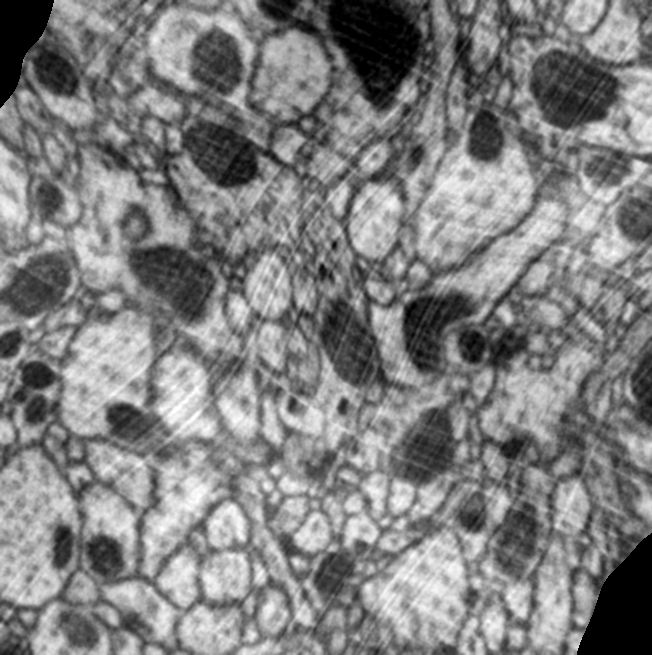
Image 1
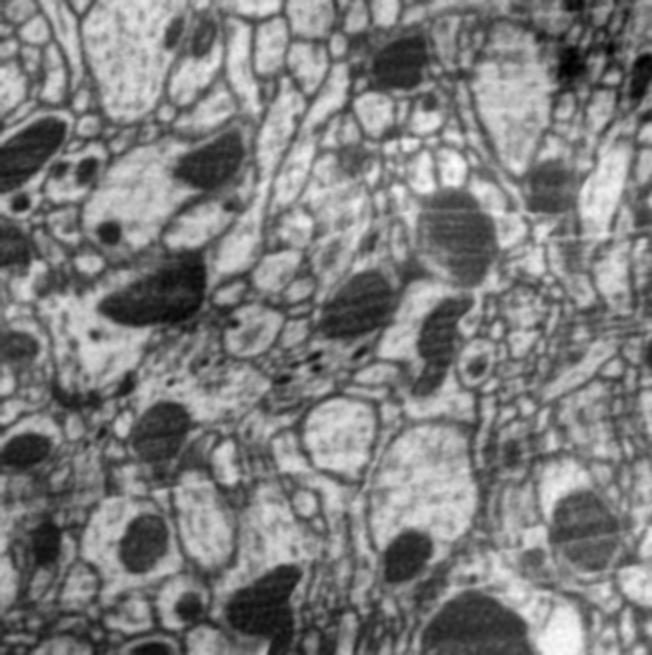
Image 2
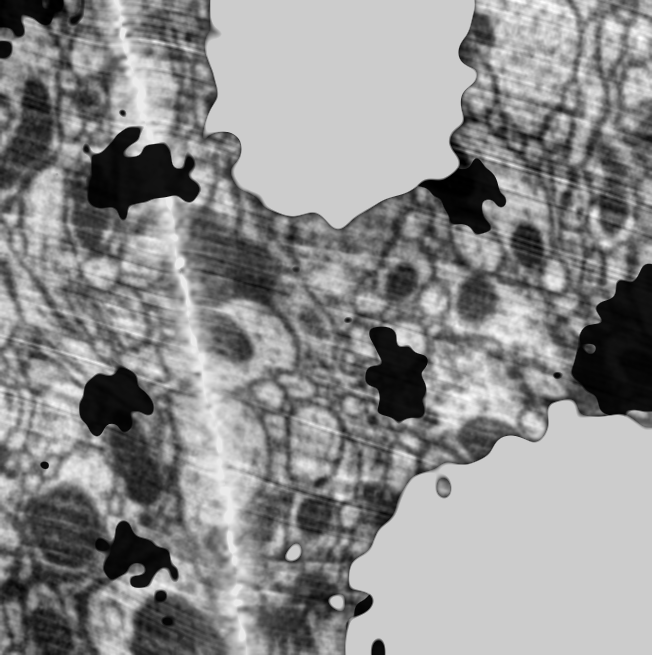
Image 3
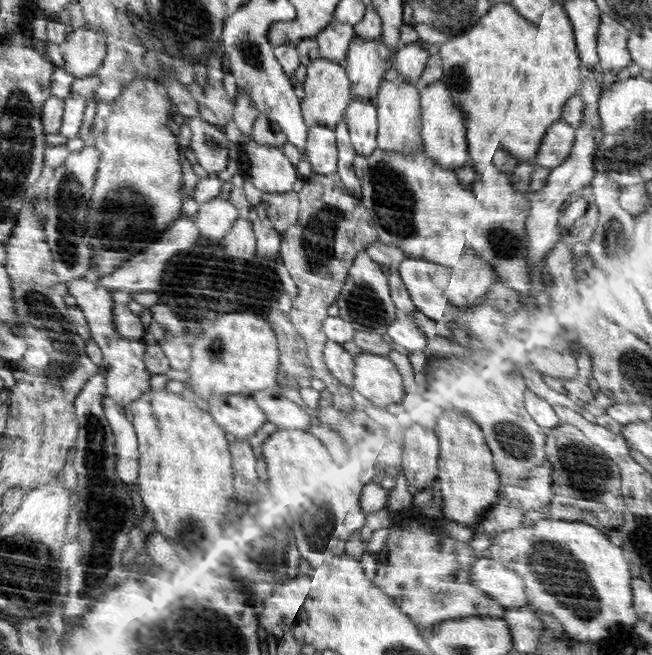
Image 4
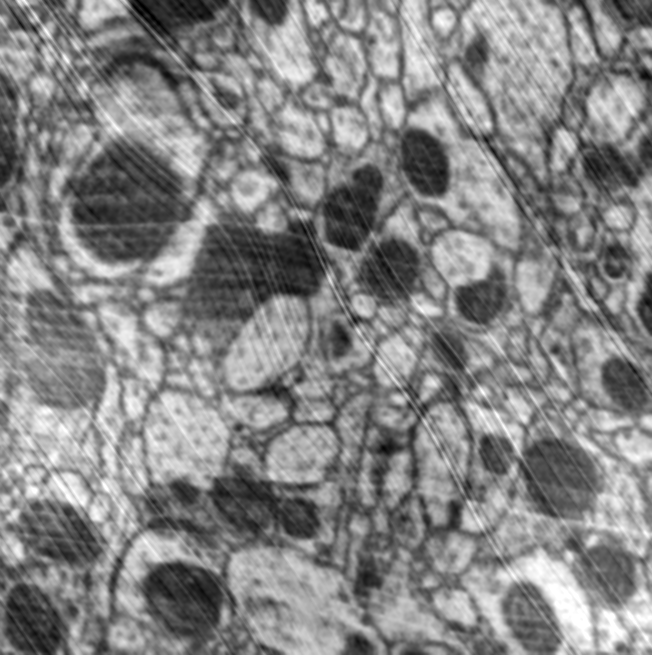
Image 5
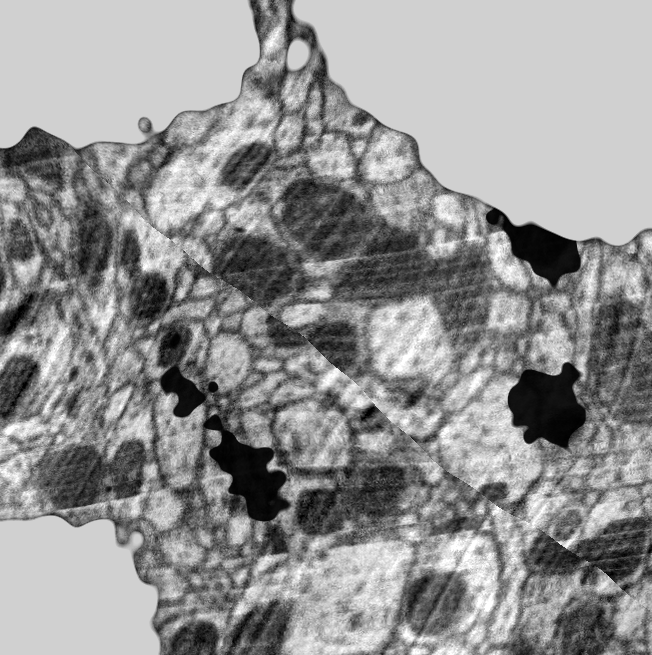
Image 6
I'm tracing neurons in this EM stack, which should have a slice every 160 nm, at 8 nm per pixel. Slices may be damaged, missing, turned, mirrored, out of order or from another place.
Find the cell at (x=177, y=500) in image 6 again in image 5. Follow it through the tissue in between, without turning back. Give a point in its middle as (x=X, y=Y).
(x=474, y=516)

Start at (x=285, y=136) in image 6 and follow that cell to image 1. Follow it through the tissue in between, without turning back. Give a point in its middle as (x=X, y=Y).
(x=176, y=582)

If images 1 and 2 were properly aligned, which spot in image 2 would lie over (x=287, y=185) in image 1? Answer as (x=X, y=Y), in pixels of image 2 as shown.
(x=226, y=419)

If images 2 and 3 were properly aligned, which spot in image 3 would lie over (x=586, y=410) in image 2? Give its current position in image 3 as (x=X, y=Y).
(x=64, y=406)

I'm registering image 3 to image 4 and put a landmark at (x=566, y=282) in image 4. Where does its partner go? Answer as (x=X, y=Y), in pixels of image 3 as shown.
(x=569, y=274)

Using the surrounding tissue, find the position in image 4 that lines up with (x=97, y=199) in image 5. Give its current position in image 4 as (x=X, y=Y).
(x=97, y=217)

